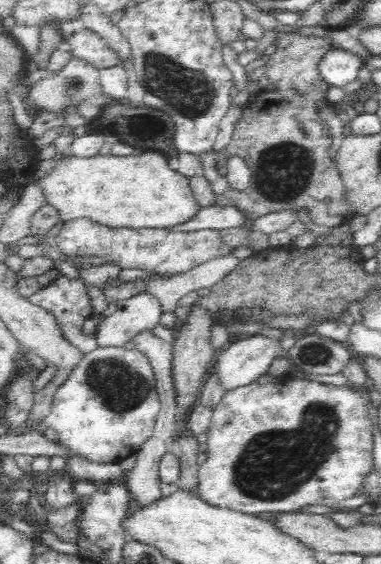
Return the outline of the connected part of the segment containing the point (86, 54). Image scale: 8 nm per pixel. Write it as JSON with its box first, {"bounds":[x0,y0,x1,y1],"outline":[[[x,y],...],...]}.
{"bounds":[65,28,118,70],"outline":[[[84,28],[75,31],[65,40],[70,44],[70,51],[74,58],[84,60],[99,70],[118,66],[116,52],[108,48],[102,36],[91,29]]]}

